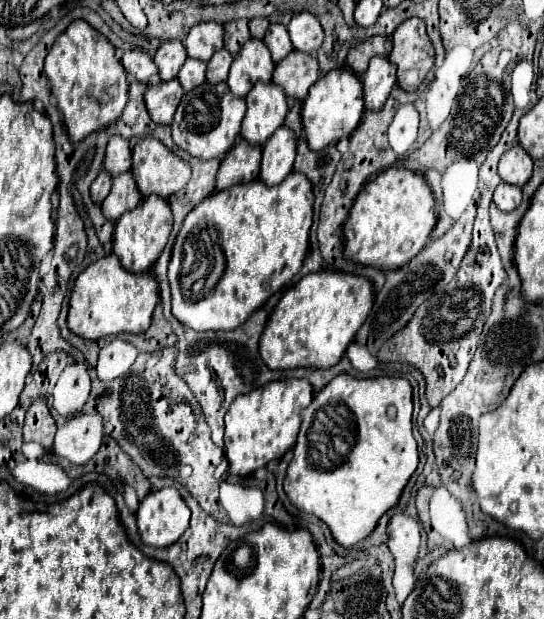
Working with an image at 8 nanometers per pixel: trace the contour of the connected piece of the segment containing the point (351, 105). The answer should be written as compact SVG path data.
M348 67L334 69L320 77L312 87L302 107L302 125L308 139L308 145L318 151L326 145L338 143L342 137L350 135L364 113L364 93L362 93L362 81L358 75L354 75Z

